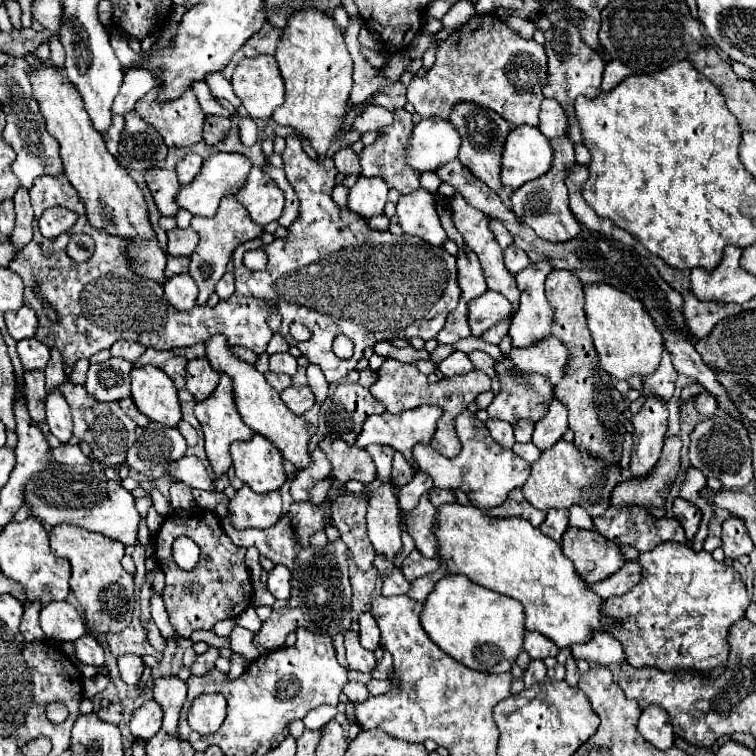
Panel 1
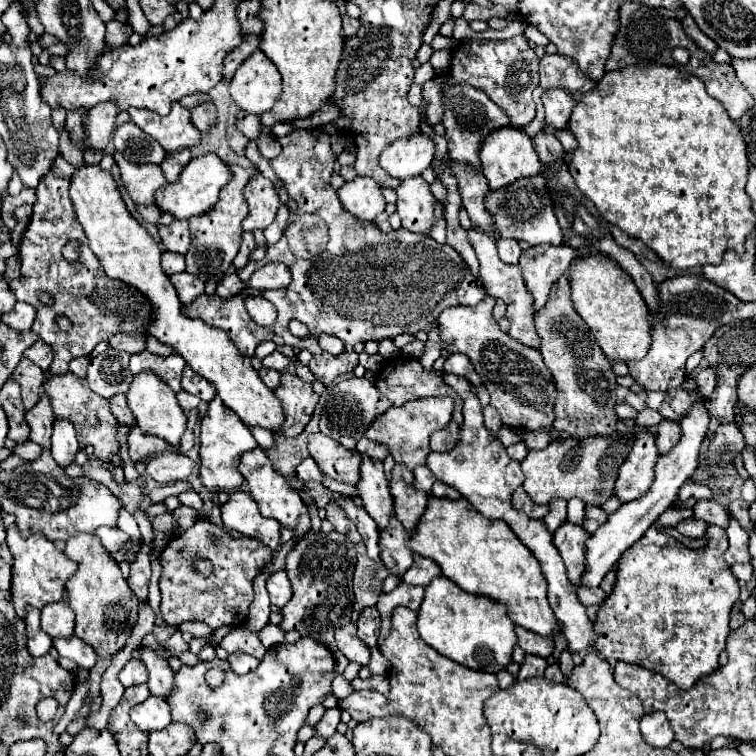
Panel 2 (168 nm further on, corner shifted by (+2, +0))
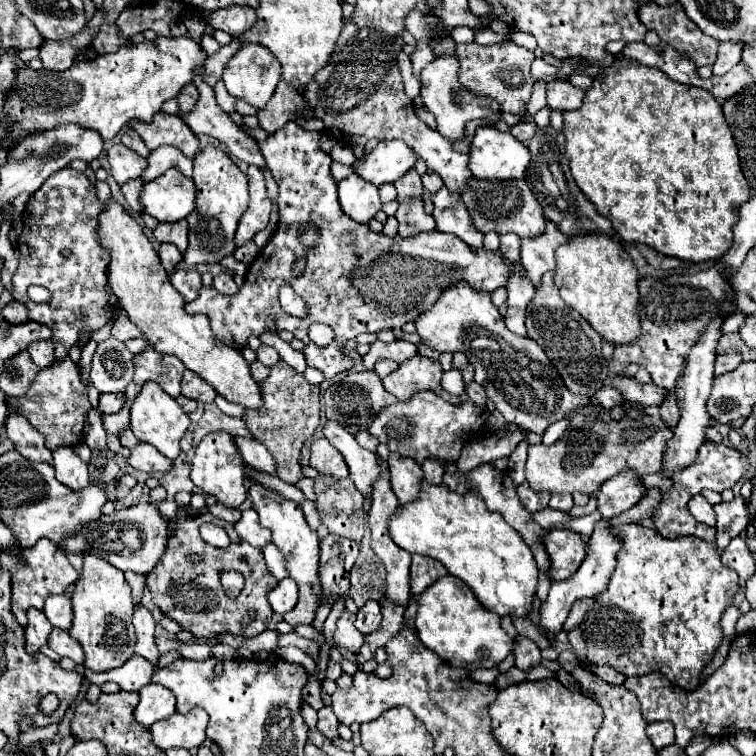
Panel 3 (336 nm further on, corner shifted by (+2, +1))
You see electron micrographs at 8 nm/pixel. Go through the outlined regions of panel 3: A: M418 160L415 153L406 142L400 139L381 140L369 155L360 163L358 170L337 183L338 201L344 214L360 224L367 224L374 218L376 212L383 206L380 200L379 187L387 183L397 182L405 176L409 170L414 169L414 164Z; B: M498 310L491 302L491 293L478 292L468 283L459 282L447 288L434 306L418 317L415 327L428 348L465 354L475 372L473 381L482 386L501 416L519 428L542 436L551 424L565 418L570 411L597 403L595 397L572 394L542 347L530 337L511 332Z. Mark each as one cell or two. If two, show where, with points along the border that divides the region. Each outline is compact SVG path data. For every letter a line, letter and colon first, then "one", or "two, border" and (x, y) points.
A: two, border (357, 171), (361, 177), (379, 186)
B: one

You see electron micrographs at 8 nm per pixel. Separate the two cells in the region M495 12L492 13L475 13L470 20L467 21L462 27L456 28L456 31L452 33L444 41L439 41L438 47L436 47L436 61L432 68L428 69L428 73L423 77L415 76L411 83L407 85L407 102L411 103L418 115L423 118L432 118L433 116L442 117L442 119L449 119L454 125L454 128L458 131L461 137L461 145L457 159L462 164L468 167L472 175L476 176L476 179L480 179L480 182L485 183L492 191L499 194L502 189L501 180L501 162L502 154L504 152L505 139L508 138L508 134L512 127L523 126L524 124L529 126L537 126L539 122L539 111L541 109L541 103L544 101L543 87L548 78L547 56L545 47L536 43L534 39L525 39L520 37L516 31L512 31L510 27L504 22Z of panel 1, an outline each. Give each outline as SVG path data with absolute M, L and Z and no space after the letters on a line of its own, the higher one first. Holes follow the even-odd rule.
M495 12L475 13L462 27L456 28L447 39L439 41L434 66L428 69L428 73L423 77L415 76L407 85L407 102L414 106L418 115L423 118L438 116L449 119L455 105L468 102L496 111L512 127L524 124L537 126L541 103L545 99L543 87L548 78L545 47L536 43L534 39L520 37L504 21Z
M468 102L455 105L449 121L452 122L461 137L457 159L468 167L472 175L476 176L476 179L480 179L480 182L485 183L492 191L499 194L503 186L501 180L502 154L504 152L505 139L508 138L512 128L510 123L500 117L500 114L496 113L496 111Z

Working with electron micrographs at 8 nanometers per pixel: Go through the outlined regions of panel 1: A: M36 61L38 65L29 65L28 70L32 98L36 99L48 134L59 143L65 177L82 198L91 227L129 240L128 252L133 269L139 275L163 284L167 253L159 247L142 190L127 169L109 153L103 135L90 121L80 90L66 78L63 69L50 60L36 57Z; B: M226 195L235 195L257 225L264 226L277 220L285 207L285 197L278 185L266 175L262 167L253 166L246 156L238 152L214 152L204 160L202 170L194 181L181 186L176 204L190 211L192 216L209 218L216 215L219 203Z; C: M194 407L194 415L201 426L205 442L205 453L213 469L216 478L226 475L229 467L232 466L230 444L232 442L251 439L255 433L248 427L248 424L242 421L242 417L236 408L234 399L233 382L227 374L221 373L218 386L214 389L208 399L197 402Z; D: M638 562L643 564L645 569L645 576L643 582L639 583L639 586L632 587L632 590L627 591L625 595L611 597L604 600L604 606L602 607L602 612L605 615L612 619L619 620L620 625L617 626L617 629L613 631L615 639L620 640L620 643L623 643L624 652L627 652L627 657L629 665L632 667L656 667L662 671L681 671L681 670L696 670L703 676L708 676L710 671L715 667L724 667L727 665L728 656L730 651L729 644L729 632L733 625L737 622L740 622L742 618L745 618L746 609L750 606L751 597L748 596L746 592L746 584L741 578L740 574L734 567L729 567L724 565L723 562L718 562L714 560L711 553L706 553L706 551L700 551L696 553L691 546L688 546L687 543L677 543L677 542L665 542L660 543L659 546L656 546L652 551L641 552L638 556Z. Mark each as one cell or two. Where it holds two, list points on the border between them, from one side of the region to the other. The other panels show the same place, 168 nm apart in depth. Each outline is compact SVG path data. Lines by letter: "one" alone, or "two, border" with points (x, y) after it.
A: one
B: two, border (252, 165), (245, 183), (235, 196)
C: one
D: one

